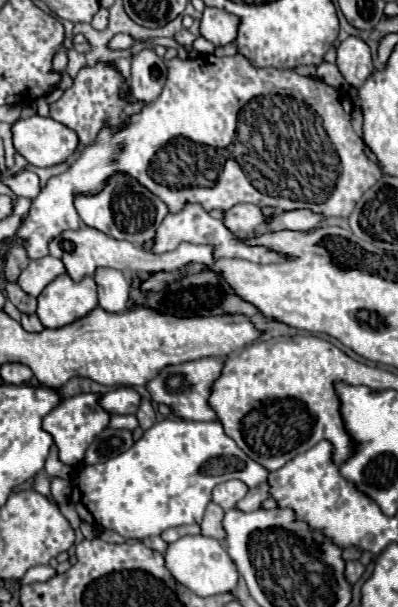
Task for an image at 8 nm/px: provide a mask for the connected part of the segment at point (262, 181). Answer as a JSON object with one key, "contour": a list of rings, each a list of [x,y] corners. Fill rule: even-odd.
{"contour":[[[240,53],[234,57],[216,57],[216,55],[202,55],[202,57],[208,57],[208,61],[206,59],[180,59],[180,57],[170,59],[168,79],[166,79],[166,85],[160,97],[154,103],[144,105],[142,111],[128,115],[122,127],[104,125],[98,137],[76,155],[70,169],[62,175],[54,175],[46,183],[40,195],[32,201],[26,219],[16,229],[18,243],[26,243],[28,259],[46,257],[50,239],[56,239],[66,229],[78,229],[80,221],[74,209],[76,195],[78,193],[96,195],[98,191],[102,191],[102,187],[106,187],[108,179],[116,173],[126,173],[138,183],[142,183],[148,191],[160,197],[168,205],[170,211],[180,211],[186,203],[200,203],[206,211],[212,211],[212,209],[228,211],[230,207],[238,203],[254,203],[254,205],[264,207],[266,205],[264,195],[268,195],[272,197],[272,207],[276,211],[310,209],[322,215],[350,217],[358,199],[382,177],[382,173],[380,173],[380,167],[368,159],[368,155],[364,153],[362,139],[352,129],[350,113],[354,105],[348,93],[334,89],[316,77],[300,77],[294,71],[254,67]],[[182,139],[216,149],[230,145],[228,153],[232,159],[225,162],[222,173],[218,175],[218,179],[214,179],[210,187],[204,187],[200,183],[192,185],[192,165],[184,163],[180,157]],[[172,143],[174,143],[174,149],[170,151],[174,151],[176,159],[170,159],[170,155],[164,159],[166,147]],[[170,173],[172,177],[176,177],[176,185],[168,183]]]}

